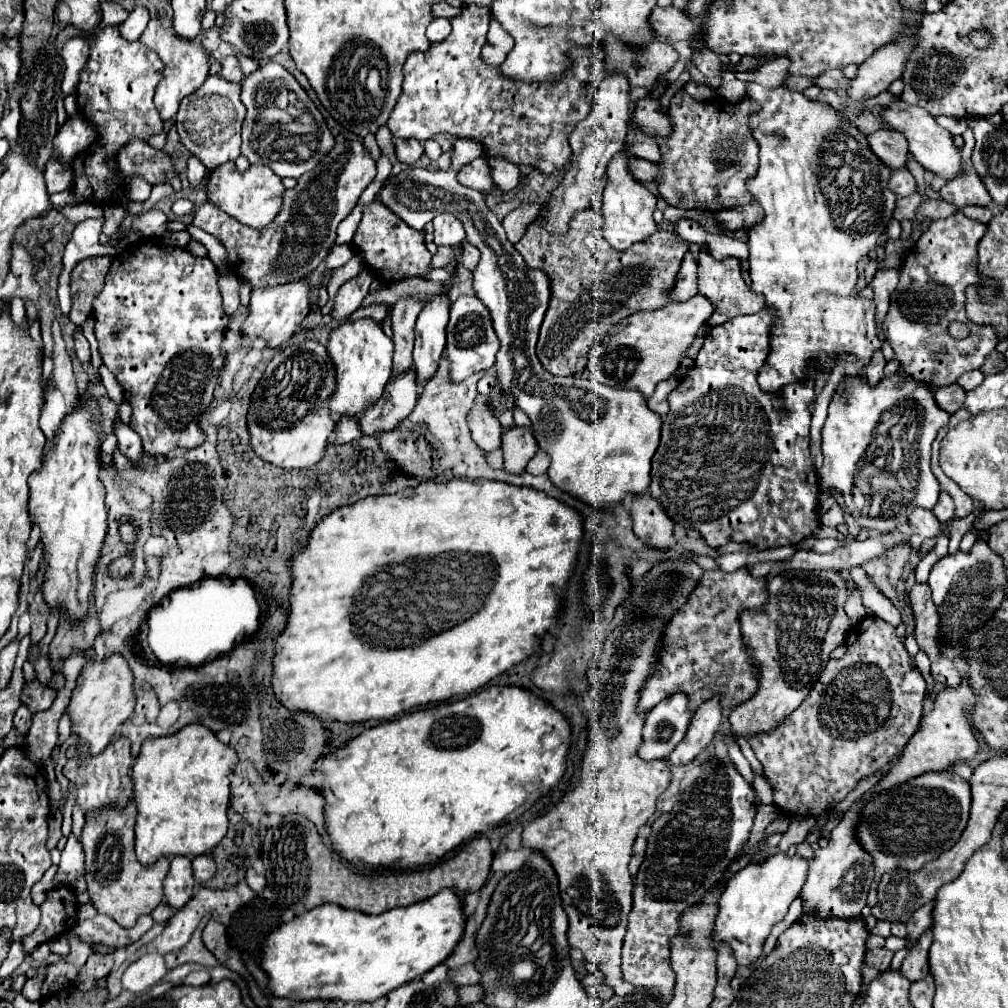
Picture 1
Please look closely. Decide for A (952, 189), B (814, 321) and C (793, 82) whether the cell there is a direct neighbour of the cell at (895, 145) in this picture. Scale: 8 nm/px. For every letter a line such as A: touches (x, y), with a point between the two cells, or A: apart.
A: apart
B: touches (877, 155)
C: apart

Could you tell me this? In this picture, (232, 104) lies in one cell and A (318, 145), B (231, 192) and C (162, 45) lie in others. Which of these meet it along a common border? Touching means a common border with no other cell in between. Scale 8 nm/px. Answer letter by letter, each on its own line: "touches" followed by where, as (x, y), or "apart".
A: touches (244, 107)
B: touches (224, 162)
C: touches (189, 94)

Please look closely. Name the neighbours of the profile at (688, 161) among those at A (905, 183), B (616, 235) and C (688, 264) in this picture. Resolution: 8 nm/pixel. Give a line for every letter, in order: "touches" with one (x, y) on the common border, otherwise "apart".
A: apart
B: touches (634, 176)
C: apart

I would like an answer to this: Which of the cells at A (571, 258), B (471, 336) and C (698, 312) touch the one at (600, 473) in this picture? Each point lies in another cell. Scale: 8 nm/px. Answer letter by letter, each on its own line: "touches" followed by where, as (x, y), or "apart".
A: touches (544, 314)
B: touches (492, 326)
C: touches (615, 386)

